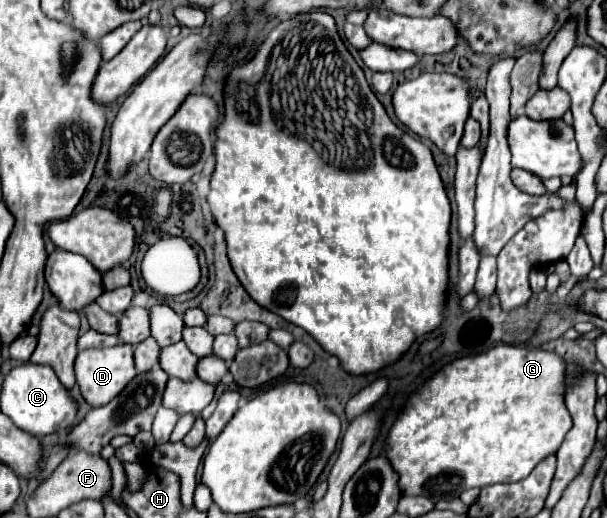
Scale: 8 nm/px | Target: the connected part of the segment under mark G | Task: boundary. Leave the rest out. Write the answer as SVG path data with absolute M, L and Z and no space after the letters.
M496 345L486 353L480 355L470 355L470 357L462 357L452 361L450 365L446 365L444 369L440 369L436 375L432 375L408 401L404 413L398 417L398 421L392 425L390 433L388 433L388 441L384 447L384 455L390 459L394 471L400 475L400 491L404 495L412 495L412 497L426 497L430 501L440 501L440 499L456 499L462 491L470 489L470 487L486 487L486 485L494 485L494 483L514 483L520 479L526 479L530 475L530 471L548 455L554 455L562 441L564 435L572 429L572 417L564 405L564 369L566 369L566 361L554 353L554 351L544 351L544 349L530 349L530 347L516 347L516 345Z

